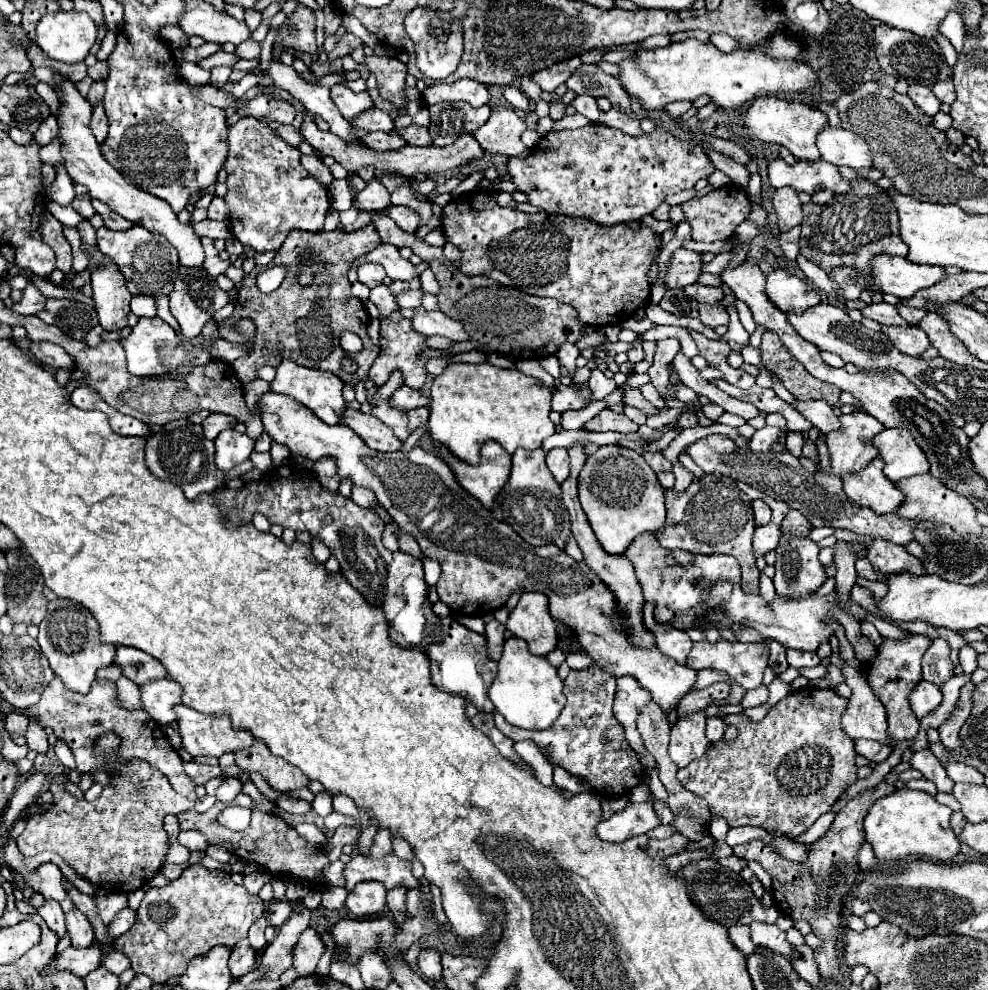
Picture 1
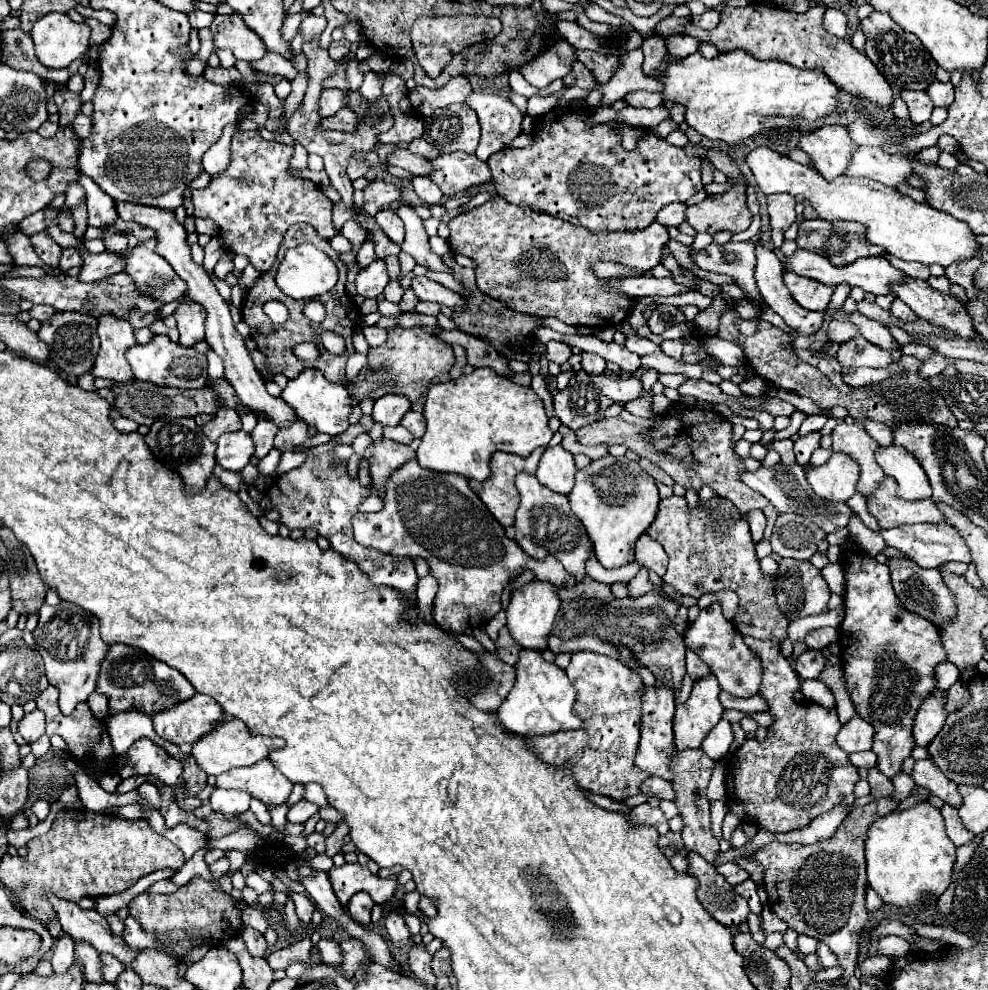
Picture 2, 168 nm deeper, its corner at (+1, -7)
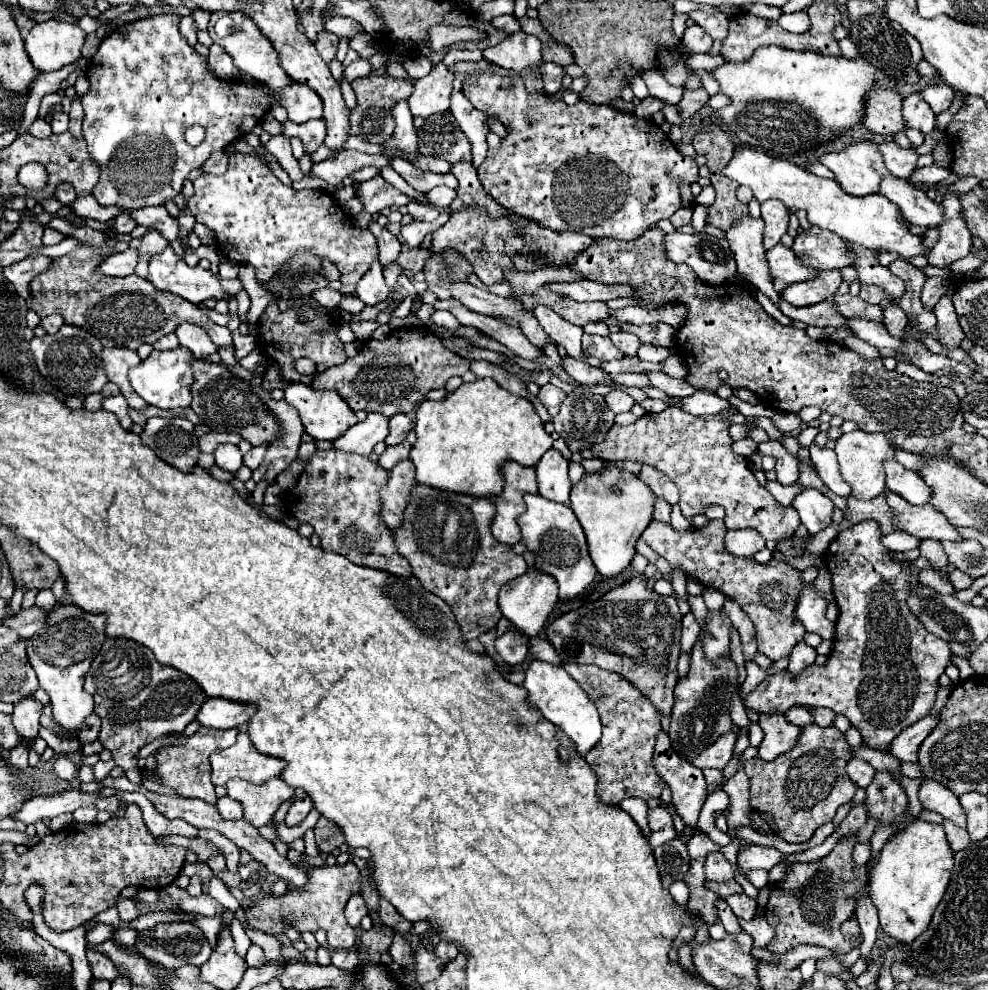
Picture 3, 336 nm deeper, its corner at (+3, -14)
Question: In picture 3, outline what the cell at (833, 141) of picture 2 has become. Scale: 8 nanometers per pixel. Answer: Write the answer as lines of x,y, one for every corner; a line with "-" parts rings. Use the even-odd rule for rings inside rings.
855,142
839,152
827,152
819,162
835,174
835,180
851,196
877,194
881,178
889,174
873,142

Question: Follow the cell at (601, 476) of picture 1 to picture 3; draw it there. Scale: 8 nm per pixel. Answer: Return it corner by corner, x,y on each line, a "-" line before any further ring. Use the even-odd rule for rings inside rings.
615,466
603,468
597,474
587,474
583,480
573,484
569,508
585,530
589,554
597,572
611,578
621,574
623,568
631,562
637,538
653,520
655,496
639,476

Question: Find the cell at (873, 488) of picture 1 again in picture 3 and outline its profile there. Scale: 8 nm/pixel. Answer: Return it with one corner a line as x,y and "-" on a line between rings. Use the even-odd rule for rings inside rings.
887,490
887,504
893,512
895,530
913,534
917,538
935,538
935,540
961,540
955,526
951,526
941,512
937,512
931,504
911,506
899,494

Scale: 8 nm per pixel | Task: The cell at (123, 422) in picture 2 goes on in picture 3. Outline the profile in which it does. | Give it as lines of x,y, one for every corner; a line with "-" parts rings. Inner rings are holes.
119,394
119,396
111,396
111,398
105,398
105,400
103,400
103,408
109,410
109,412
113,412
113,414
117,416
121,428
131,430
133,422
131,422
131,418
129,418
129,414
127,414
127,400
125,400
121,394

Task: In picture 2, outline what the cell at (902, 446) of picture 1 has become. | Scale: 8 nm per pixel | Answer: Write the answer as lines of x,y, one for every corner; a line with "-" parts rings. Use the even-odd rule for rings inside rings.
899,445
879,447
875,453
875,459
885,471
885,475
891,475
897,481
899,497
907,501
931,499
931,485
927,481
923,467
903,447

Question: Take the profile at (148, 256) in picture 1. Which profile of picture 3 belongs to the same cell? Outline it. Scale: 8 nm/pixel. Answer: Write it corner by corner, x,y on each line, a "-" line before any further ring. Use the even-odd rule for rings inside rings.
167,246
163,254
151,258
147,280
157,290
181,296
191,304
199,304
207,298
229,298
211,270
203,270
201,266
189,268
183,258
175,256
171,246

